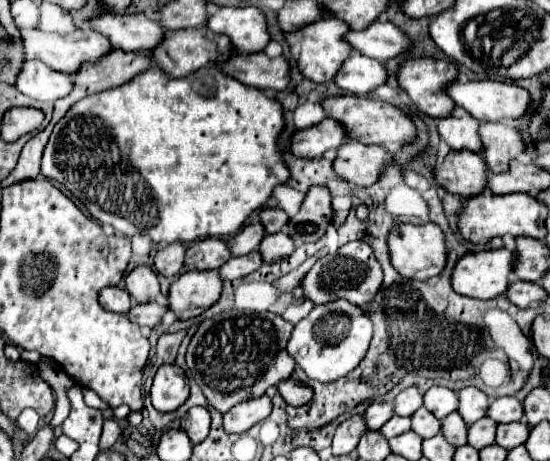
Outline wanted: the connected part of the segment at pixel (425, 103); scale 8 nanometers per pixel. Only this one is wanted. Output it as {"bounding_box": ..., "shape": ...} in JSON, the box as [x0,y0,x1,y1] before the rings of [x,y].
{"bounding_box":[396,58,458,118],"shape":[[[410,58],[404,64],[400,64],[396,70],[398,86],[408,94],[408,98],[418,106],[420,112],[424,112],[426,116],[432,116],[432,118],[450,116],[454,102],[444,94],[444,86],[450,84],[452,80],[456,80],[456,76],[458,76],[458,70],[456,70],[454,62],[448,62],[448,60],[438,62],[434,58]]]}

